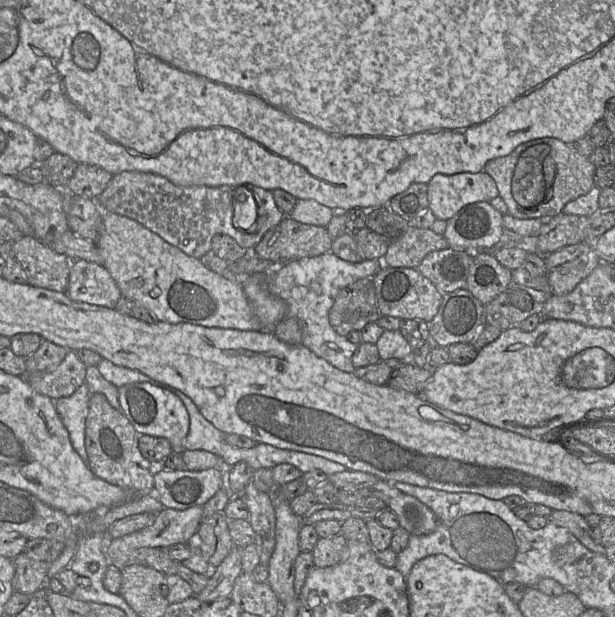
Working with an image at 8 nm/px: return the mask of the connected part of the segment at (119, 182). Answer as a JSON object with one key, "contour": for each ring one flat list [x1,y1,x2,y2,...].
{"contour":[[125,171,113,175,107,188,95,201,102,211,114,212,131,218,158,234,166,242,178,247,187,255,199,259,211,250,212,239,216,234,229,235,240,246,246,249,254,249,267,231,276,227,285,216,288,216,277,207,272,192,258,186,250,184,236,188,181,187,174,185,162,176,134,171]]}

